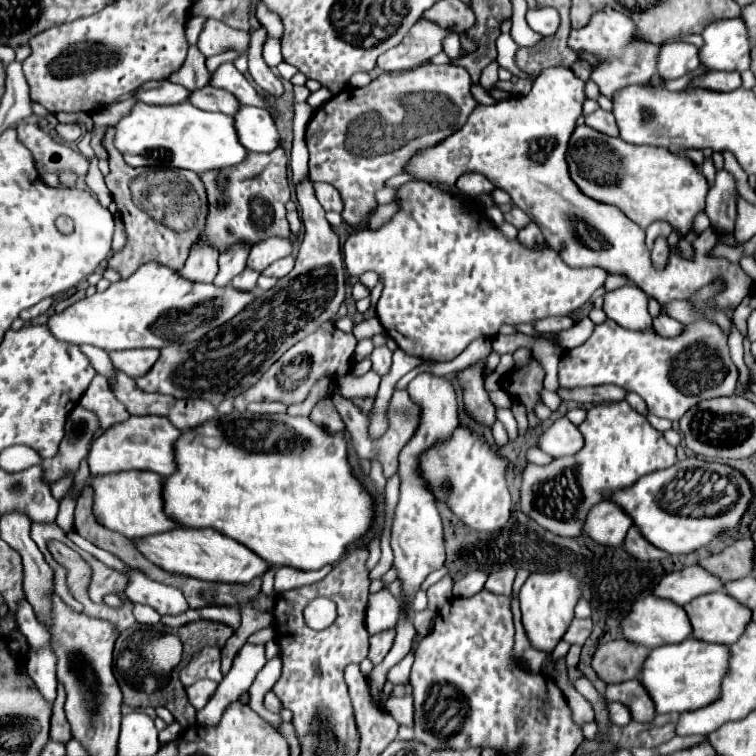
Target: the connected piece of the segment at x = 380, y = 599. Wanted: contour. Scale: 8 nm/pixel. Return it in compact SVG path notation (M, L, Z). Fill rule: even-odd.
M389 590L369 594L369 604L365 612L365 626L369 634L395 628L397 618L399 618L399 602Z

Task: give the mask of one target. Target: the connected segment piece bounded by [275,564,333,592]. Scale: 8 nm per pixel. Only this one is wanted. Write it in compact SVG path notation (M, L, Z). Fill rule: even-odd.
M331 564L319 568L319 570L313 570L313 572L303 572L303 570L297 570L297 568L279 568L277 574L275 574L275 592L285 592L285 590L291 590L291 588L299 588L299 586L305 586L305 584L311 584L311 582L317 582L321 578L325 578L325 574L329 574L333 570Z

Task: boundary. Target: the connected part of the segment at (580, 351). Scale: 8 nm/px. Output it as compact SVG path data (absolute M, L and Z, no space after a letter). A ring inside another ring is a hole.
M605 320L603 324L595 326L593 336L585 344L573 350L565 350L559 362L559 386L561 388L573 390L573 388L601 386L601 384L615 384L615 386L625 388L627 392L639 394L647 402L649 414L655 414L667 420L679 420L691 406L695 406L701 400L717 398L717 396L731 396L737 386L737 368L729 358L727 336L713 322L699 320L699 322L685 326L685 332L677 338L661 338L655 334L655 330L643 330L643 332L625 330L623 326L617 326L617 322Z

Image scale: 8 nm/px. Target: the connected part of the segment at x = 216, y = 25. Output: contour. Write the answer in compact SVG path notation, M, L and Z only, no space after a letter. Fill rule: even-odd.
M207 20L201 36L199 36L199 50L209 58L221 52L247 52L251 34L245 30L233 30L219 20Z

